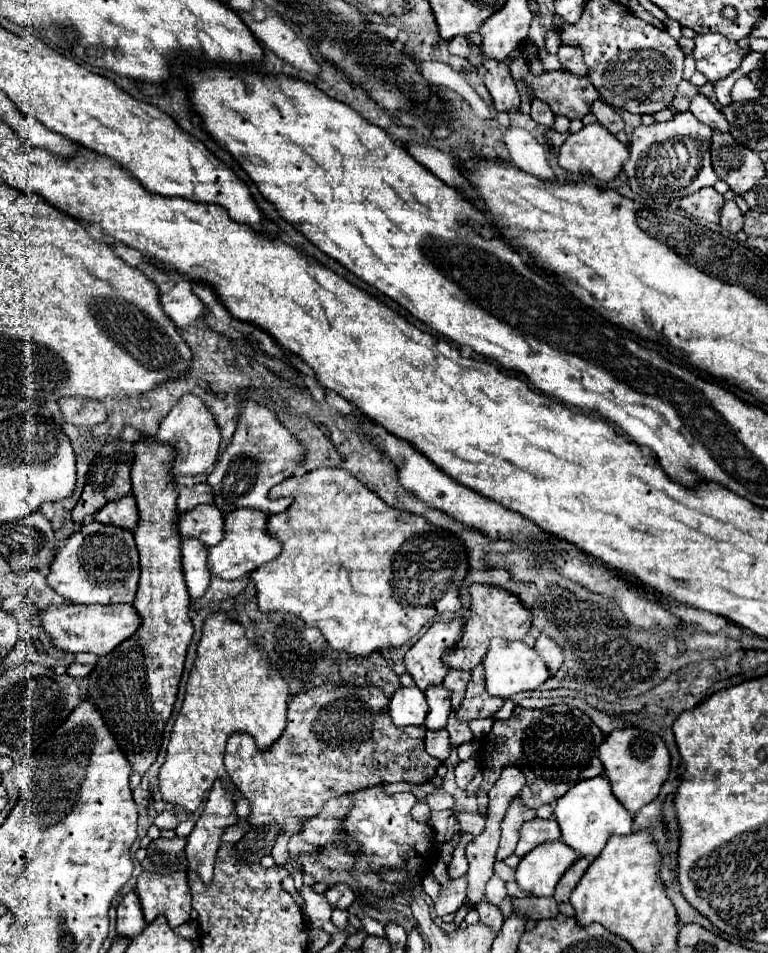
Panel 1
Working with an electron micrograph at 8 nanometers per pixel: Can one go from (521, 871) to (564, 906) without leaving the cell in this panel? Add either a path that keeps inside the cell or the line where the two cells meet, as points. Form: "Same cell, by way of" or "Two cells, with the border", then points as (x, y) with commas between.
Two cells, with the border (553, 897), (555, 887), (564, 875), (564, 872), (569, 868), (569, 865), (573, 864), (573, 861), (578, 860), (581, 856)

